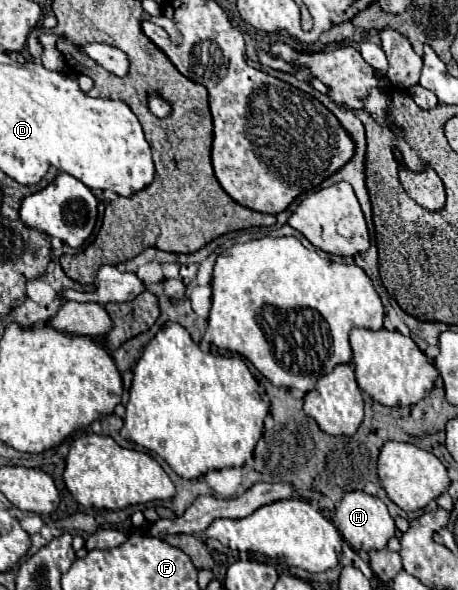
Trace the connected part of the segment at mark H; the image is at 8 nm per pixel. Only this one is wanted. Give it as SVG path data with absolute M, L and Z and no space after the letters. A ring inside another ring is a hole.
M351 491L343 495L343 499L335 507L335 525L353 549L361 547L363 551L385 549L387 541L395 535L395 521L389 515L387 505L379 497L367 495L363 491Z

